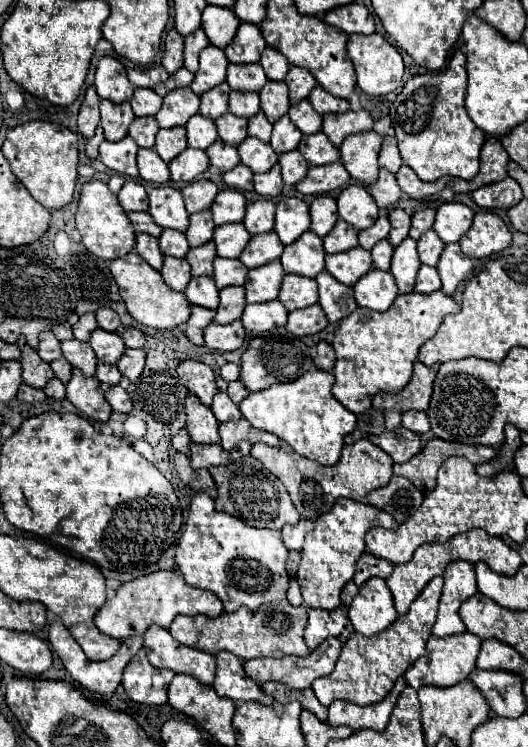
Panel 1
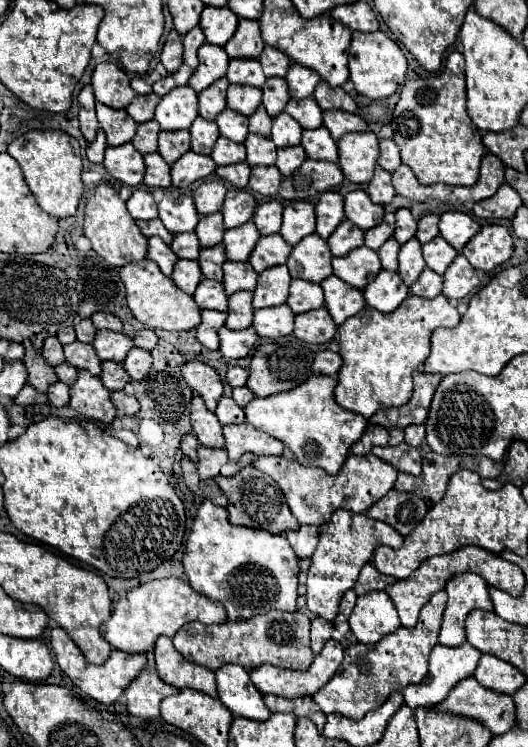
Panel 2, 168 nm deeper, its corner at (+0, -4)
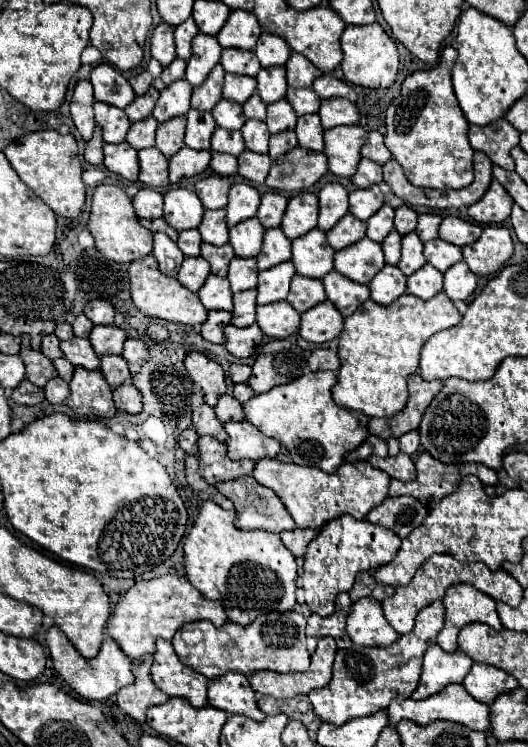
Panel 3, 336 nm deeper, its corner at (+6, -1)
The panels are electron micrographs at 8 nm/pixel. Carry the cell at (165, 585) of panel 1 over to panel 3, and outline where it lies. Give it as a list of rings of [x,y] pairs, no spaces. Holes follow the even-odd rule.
[[[159,576],[153,580],[137,582],[133,588],[129,588],[117,602],[109,622],[107,632],[121,650],[129,658],[141,658],[145,654],[155,654],[155,640],[165,638],[171,640],[173,634],[185,624],[195,620],[209,620],[215,626],[223,626],[227,622],[227,614],[221,606],[221,602],[207,600],[187,578],[181,576]]]

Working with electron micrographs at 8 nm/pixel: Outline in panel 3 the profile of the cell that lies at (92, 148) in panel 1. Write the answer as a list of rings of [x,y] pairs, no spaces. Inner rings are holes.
[[[95,128],[95,134],[89,142],[85,142],[85,160],[93,166],[101,166],[103,164],[103,136],[101,136],[101,128]]]

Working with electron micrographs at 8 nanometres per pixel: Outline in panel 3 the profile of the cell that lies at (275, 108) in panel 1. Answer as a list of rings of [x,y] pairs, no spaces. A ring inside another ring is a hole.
[[[285,66],[261,68],[261,72],[255,78],[257,78],[257,92],[265,104],[285,98],[285,92],[287,92]]]

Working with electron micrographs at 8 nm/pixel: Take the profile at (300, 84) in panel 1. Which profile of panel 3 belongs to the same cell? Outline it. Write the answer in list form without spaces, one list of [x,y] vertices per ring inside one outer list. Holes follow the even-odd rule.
[[[291,52],[287,64],[287,84],[293,88],[309,88],[315,78],[321,76],[321,70],[315,68],[305,56]]]

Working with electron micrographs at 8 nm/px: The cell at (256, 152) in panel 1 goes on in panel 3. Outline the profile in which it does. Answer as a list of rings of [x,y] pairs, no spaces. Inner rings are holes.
[[[247,120],[241,128],[243,132],[243,138],[245,138],[245,146],[253,152],[259,152],[259,154],[267,154],[267,142],[269,142],[269,130],[267,130],[267,124],[261,122],[261,120]]]

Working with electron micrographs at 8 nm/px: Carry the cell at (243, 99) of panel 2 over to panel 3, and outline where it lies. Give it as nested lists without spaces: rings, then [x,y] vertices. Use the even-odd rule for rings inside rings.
[[[227,74],[223,84],[223,98],[235,100],[237,104],[243,104],[253,92],[255,92],[255,78],[251,76],[239,76],[239,74]]]

